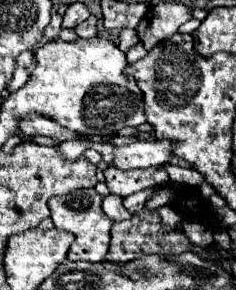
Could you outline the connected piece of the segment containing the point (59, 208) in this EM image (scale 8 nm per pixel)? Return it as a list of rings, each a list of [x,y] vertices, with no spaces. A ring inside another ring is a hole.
[[[95,188],[77,190],[77,192],[49,200],[49,210],[51,210],[51,218],[55,222],[55,228],[75,234],[75,242],[71,244],[69,254],[67,254],[67,258],[73,260],[73,262],[75,260],[103,262],[107,252],[109,252],[109,230],[111,230],[113,222],[101,210],[101,200],[103,198],[95,192]]]

